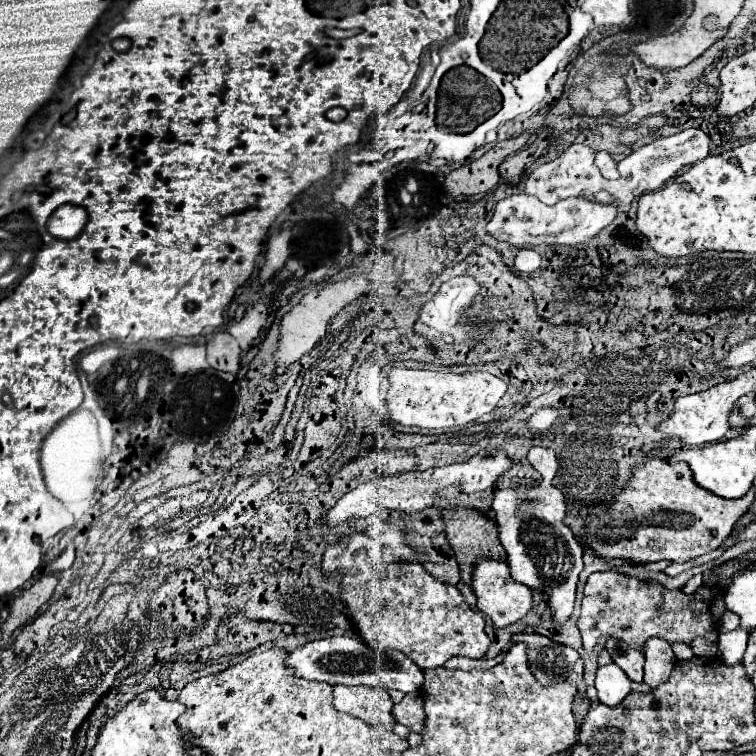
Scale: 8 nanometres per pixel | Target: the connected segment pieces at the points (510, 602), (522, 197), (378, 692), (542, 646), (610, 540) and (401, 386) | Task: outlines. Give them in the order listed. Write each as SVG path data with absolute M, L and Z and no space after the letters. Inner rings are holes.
M484 557L478 559L474 563L474 571L472 571L472 589L474 589L476 599L478 599L478 609L492 619L496 629L516 623L518 619L522 619L532 609L530 587L516 583L510 577L508 565L504 561L494 561L494 559L484 559Z
M520 193L498 201L494 215L488 223L488 233L498 241L506 241L514 247L524 247L518 249L512 267L518 273L534 273L541 266L542 257L534 249L530 249L532 245L578 245L590 241L614 221L616 213L618 211L612 205L598 205L584 199L562 199L556 205L548 207L536 197Z
M334 685L334 707L338 711L350 713L370 725L380 725L390 731L396 725L394 717L392 717L394 703L386 689Z
M518 633L512 637L514 643L522 641L528 645L528 661L534 677L542 685L564 681L580 657L574 649L550 641L538 633Z
M648 459L648 463L634 465L632 477L624 485L622 493L616 495L604 515L590 515L584 523L584 529L580 531L582 537L586 537L588 547L600 557L600 559L628 559L632 563L644 565L654 561L692 561L712 549L716 549L732 531L734 523L750 509L754 501L754 489L750 489L744 497L736 501L728 501L722 497L716 497L712 493L706 493L692 481L692 471L686 463L670 465L664 459Z
M396 367L390 371L388 411L392 415L392 421L400 425L422 429L462 427L490 413L506 391L508 391L506 381L486 371L470 371L456 375L450 371Z

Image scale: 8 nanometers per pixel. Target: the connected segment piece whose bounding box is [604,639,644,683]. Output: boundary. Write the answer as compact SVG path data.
M608 639L604 647L610 653L612 661L628 675L630 681L642 683L642 675L644 675L644 655L642 655L642 651L636 651L628 643L616 641L616 639Z

